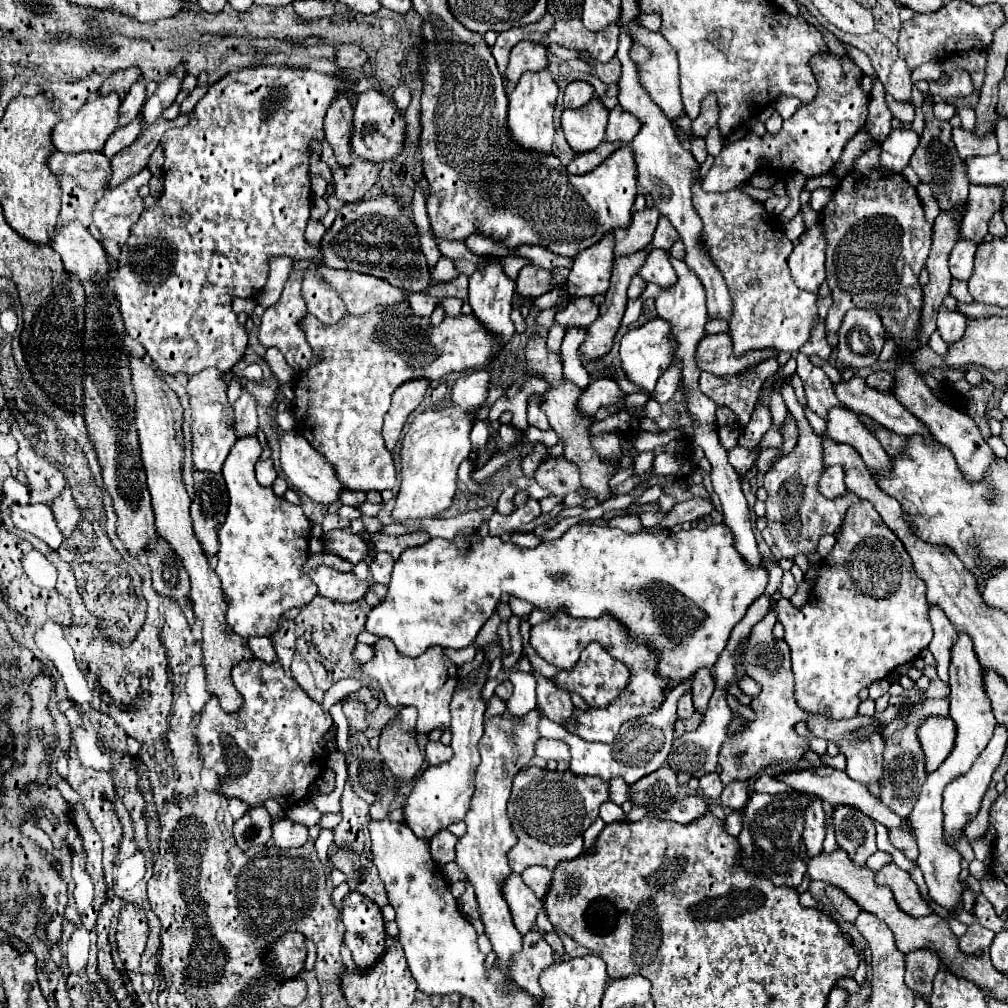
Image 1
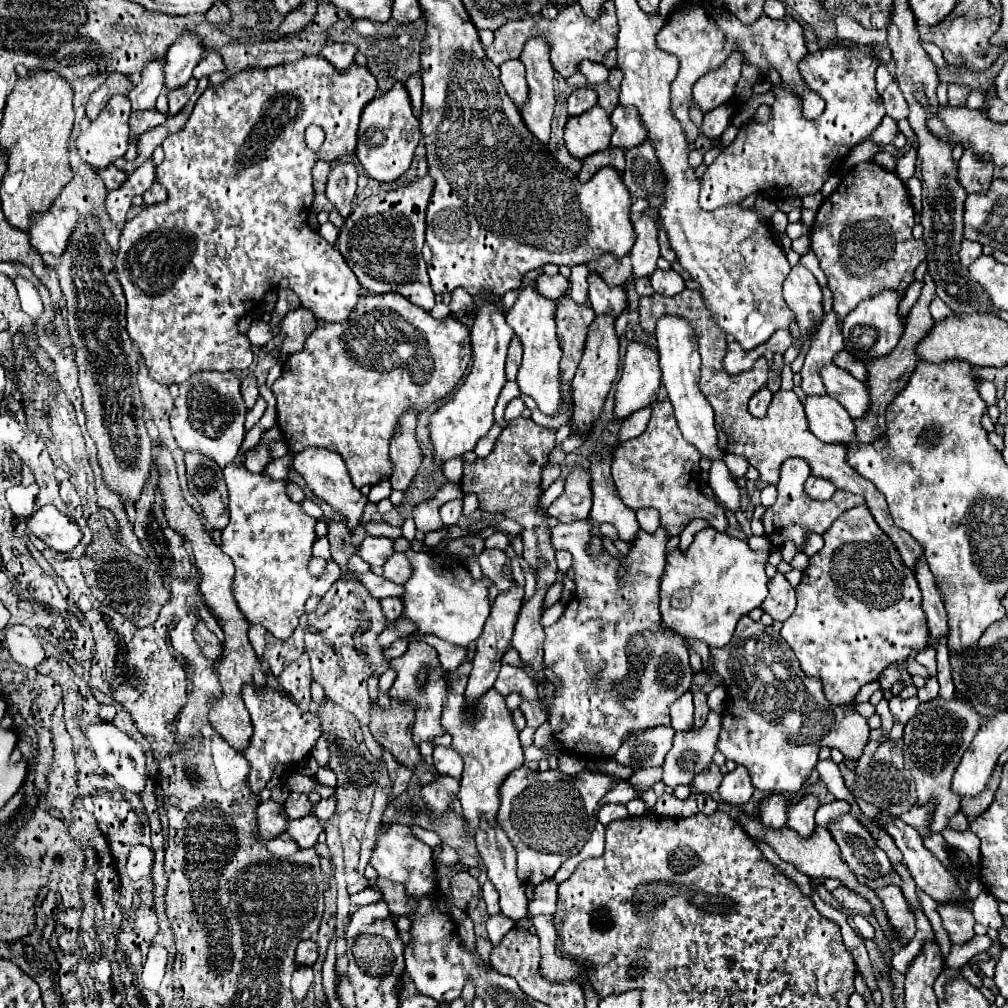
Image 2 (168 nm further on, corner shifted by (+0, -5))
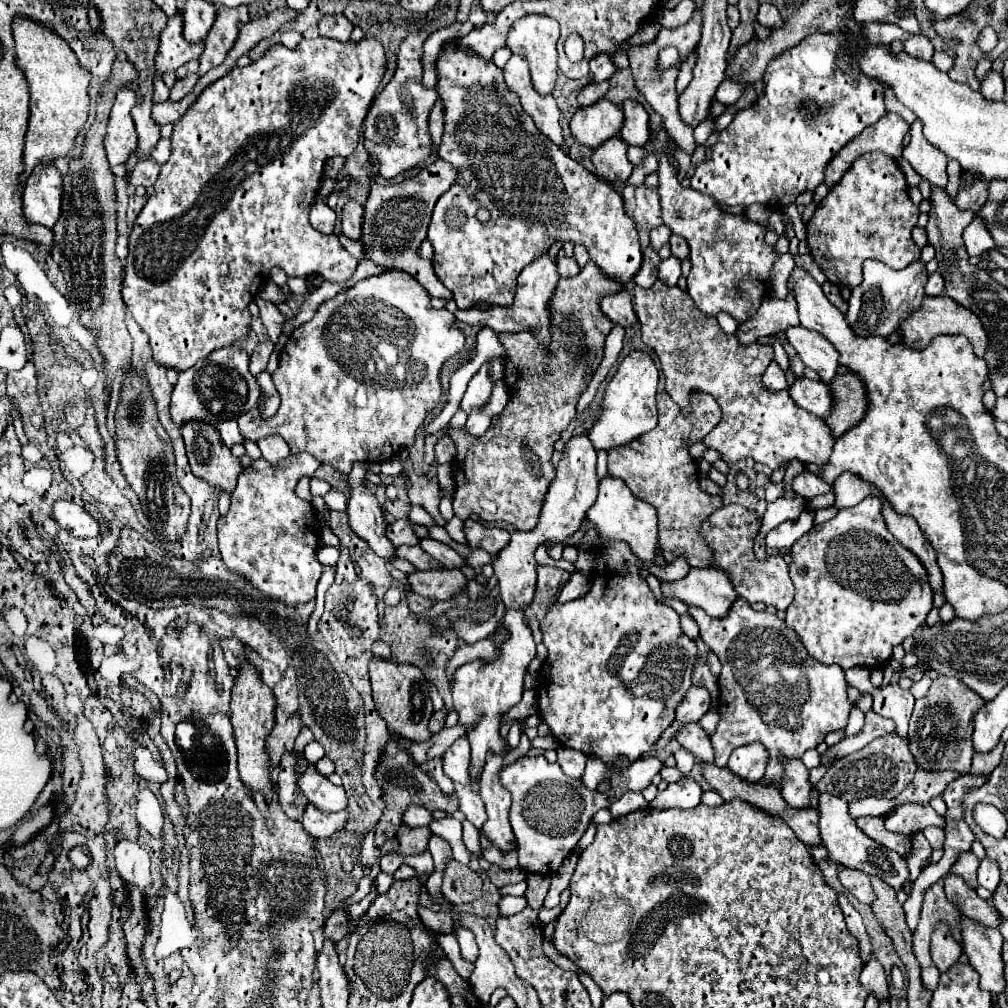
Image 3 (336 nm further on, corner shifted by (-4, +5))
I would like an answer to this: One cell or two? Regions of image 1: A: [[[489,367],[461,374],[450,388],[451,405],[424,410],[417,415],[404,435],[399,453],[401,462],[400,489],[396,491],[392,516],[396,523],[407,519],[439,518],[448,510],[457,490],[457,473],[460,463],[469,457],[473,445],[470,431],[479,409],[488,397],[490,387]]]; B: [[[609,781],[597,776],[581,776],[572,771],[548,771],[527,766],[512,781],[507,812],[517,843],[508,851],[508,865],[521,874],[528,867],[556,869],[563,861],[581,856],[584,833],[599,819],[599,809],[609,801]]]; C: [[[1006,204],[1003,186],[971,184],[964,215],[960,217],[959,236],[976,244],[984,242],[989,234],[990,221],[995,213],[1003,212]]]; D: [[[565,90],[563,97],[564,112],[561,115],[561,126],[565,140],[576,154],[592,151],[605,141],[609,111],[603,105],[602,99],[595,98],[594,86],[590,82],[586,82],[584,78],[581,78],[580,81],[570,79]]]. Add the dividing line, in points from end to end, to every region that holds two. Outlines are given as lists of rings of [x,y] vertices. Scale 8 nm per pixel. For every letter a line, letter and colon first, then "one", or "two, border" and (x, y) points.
A: one
B: one
C: one
D: two, border (594, 98), (580, 108), (564, 108)

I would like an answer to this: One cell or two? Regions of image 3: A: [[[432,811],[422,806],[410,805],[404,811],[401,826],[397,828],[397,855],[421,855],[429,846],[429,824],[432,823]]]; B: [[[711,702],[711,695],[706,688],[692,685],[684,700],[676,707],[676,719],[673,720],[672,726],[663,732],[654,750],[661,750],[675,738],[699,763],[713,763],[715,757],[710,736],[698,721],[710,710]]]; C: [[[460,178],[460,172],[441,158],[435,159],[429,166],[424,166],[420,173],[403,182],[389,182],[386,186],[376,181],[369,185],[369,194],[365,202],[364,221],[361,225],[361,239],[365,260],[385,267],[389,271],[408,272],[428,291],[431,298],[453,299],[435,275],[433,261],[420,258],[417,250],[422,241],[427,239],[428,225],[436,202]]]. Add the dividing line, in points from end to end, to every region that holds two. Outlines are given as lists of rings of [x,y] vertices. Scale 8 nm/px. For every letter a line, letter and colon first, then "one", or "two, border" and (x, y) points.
A: two, border (401, 825), (415, 827), (428, 827)
B: two, border (698, 722), (686, 722), (673, 735), (674, 737)
C: one

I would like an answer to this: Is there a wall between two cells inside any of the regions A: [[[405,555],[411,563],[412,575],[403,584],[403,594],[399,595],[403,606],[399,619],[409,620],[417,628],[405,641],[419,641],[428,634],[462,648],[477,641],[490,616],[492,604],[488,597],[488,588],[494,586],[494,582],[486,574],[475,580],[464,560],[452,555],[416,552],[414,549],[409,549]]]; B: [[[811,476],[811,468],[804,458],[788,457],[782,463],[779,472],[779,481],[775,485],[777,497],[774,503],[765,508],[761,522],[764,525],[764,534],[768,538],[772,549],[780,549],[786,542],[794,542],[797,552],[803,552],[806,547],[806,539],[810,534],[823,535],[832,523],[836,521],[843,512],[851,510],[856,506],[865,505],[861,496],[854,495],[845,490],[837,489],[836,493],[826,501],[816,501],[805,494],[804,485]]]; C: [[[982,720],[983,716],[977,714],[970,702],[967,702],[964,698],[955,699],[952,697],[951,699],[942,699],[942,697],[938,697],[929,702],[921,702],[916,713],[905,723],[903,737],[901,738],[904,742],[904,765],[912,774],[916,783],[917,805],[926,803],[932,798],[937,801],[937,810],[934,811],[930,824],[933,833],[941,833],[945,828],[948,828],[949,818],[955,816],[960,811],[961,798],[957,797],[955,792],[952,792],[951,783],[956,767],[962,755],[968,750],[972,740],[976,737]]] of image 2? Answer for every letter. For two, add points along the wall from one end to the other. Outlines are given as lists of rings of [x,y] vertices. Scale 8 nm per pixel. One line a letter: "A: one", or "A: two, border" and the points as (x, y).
A: one
B: one
C: one

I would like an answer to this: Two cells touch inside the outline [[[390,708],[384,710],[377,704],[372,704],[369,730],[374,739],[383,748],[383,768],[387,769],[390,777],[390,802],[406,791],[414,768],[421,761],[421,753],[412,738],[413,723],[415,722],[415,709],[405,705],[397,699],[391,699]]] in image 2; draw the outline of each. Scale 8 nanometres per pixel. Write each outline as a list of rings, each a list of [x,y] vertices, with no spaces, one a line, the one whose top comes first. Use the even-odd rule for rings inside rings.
[[[391,699],[389,707],[384,710],[372,704],[370,733],[383,751],[391,752],[398,763],[414,771],[421,761],[421,753],[412,738],[415,709],[397,699]]]
[[[383,751],[383,768],[387,769],[387,774],[391,781],[391,788],[389,790],[389,794],[392,796],[390,797],[391,802],[406,791],[413,771],[398,763],[391,752],[388,751]]]

